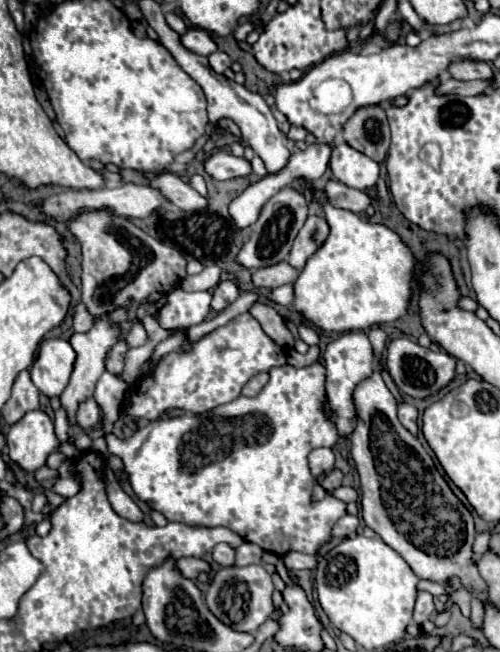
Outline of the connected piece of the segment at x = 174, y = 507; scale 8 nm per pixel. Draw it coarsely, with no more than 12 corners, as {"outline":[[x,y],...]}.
{"outline":[[325,368],[159,418],[109,454],[169,522],[315,554],[345,514],[307,456]]}

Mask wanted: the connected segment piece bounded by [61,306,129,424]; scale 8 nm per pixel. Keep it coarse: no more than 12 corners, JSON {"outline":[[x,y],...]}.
{"outline":[[125,306],[89,332],[71,334],[75,358],[61,406],[75,424],[75,408],[93,396],[107,354],[129,322]]}

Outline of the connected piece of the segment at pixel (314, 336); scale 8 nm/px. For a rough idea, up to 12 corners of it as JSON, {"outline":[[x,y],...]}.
{"outline":[[299,324],[299,338],[317,344],[319,334],[313,326]]}

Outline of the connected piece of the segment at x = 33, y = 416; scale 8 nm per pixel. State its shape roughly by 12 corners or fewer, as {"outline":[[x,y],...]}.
{"outline":[[27,412],[7,434],[9,458],[27,472],[57,446],[53,420]]}

